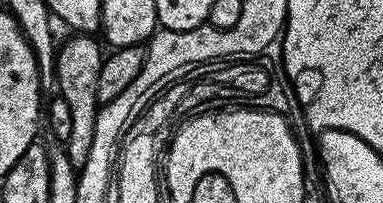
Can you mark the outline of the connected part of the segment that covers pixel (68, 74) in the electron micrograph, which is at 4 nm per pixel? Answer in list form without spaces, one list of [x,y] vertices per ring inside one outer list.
[[[76,33],[59,44],[56,53],[56,74],[54,83],[60,86],[59,98],[66,101],[70,108],[72,125],[70,137],[66,141],[66,150],[70,157],[70,165],[82,169],[90,157],[90,149],[94,145],[94,129],[96,116],[100,113],[102,104],[98,101],[98,69],[102,69],[105,52],[95,43],[93,36],[88,33]]]

